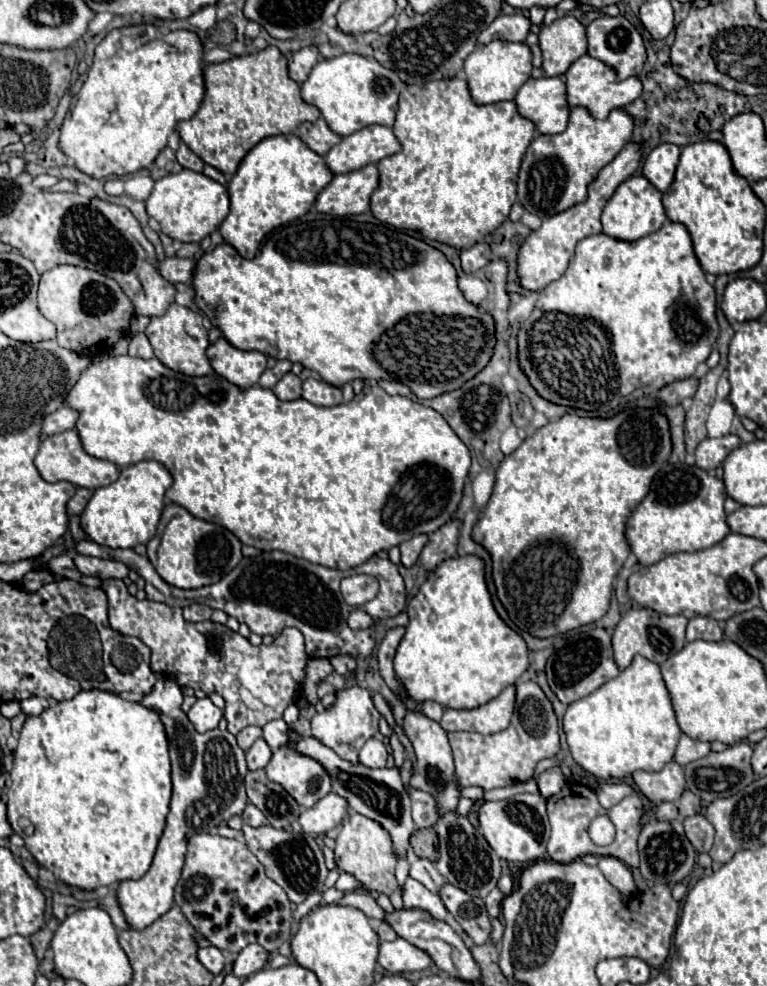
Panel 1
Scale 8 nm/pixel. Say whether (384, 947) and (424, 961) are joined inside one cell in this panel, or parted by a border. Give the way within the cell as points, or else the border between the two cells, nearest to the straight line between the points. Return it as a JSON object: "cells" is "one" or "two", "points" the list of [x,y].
{"cells":"one","points":[[391,954]]}

